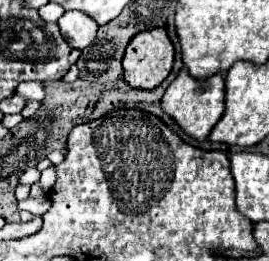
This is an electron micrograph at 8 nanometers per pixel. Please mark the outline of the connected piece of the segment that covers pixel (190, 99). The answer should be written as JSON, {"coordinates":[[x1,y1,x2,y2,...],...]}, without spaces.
{"coordinates":[[181,69,175,81,167,87,163,99,161,99,161,109,193,139,205,141,215,123,221,119,223,109,225,109,225,81,221,75,215,75,205,81,197,81,191,75,187,75,187,69]]}

